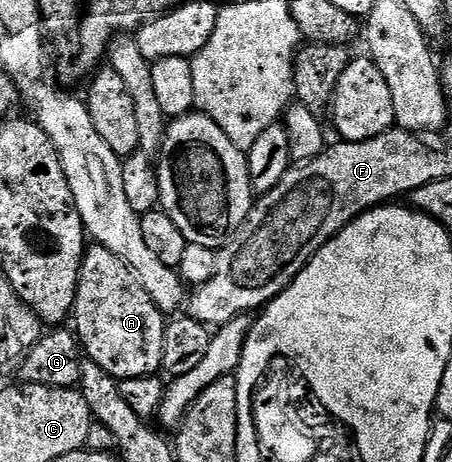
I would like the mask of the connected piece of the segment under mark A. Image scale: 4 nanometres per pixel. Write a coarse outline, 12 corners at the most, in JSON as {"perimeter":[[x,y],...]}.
{"perimeter":[[111,251],[86,252],[72,315],[85,358],[158,375],[167,316]]}

